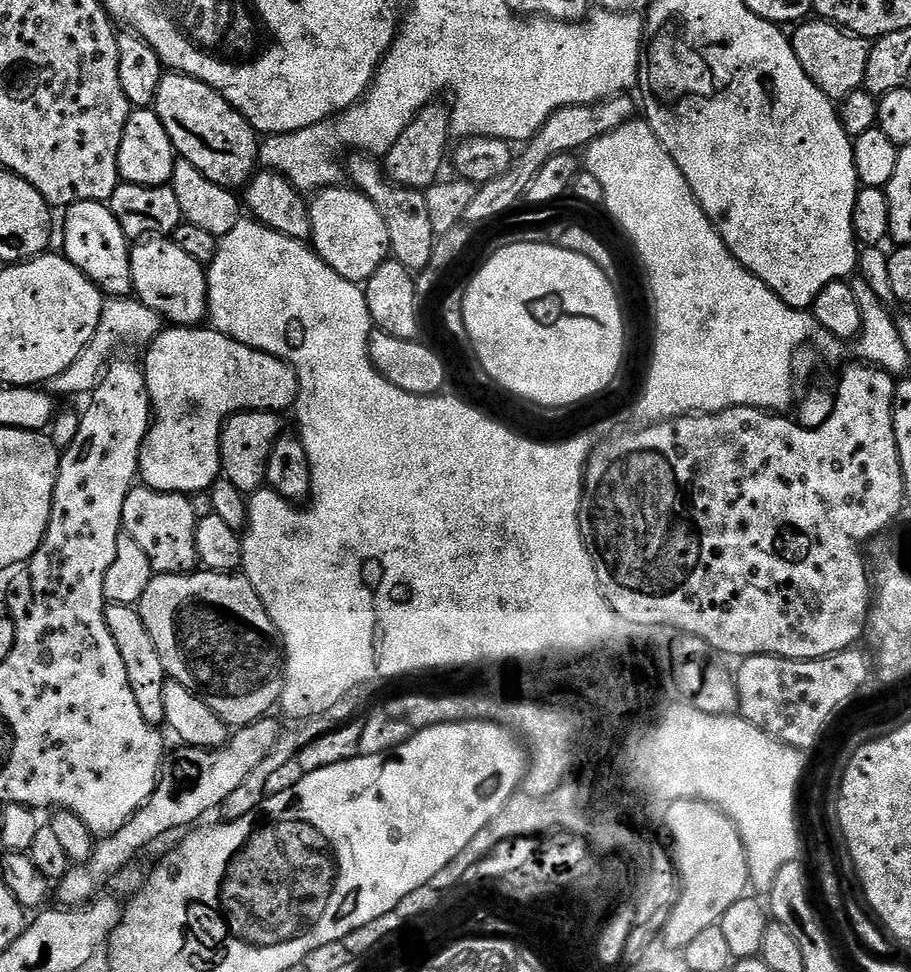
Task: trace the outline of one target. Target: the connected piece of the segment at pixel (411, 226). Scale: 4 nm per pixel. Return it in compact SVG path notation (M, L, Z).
M353 151L347 160L346 176L352 179L349 180L351 187L370 198L378 214L382 214L382 222L386 222L391 259L406 266L413 274L423 271L431 260L432 248L437 240L434 226L430 226L430 209L426 206L424 192L418 188L403 188L400 184L393 184L388 179L388 173L384 171L383 163L376 158L366 158L363 151Z

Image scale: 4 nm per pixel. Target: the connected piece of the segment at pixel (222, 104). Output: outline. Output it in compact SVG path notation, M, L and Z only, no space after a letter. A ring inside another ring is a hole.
M169 71L158 86L154 111L162 126L166 126L179 159L189 160L210 182L240 190L252 179L260 159L258 133L238 109L206 82Z

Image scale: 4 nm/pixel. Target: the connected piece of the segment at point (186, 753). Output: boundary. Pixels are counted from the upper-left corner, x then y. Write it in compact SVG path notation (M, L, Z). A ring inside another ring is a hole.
M272 719L258 720L255 724L233 731L223 748L177 747L176 756L169 755L165 759L154 794L150 794L147 802L132 815L126 826L122 826L122 830L103 837L97 843L87 864L69 867L68 873L58 882L57 888L60 889L57 892L55 889L55 899L57 896L60 899L57 901L66 908L78 908L95 900L101 895L103 888L100 887L110 883L143 848L150 847L159 836L176 832L179 828L191 829L205 819L203 816L207 812L215 813L220 804L226 802L226 798L230 798L230 794L234 794L242 782L246 782L247 776L258 767L258 762L262 762L262 758L274 750L282 726Z

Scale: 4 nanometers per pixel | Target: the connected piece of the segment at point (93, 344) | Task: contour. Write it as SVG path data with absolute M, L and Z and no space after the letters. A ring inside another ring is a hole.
M113 296L105 299L102 306L102 318L98 318L98 330L94 330L94 338L82 350L82 354L62 374L50 378L46 388L53 397L80 396L91 394L98 386L106 365L117 355L123 344L141 344L147 346L162 331L162 317L150 306L132 296ZM116 352L116 353L115 353Z

